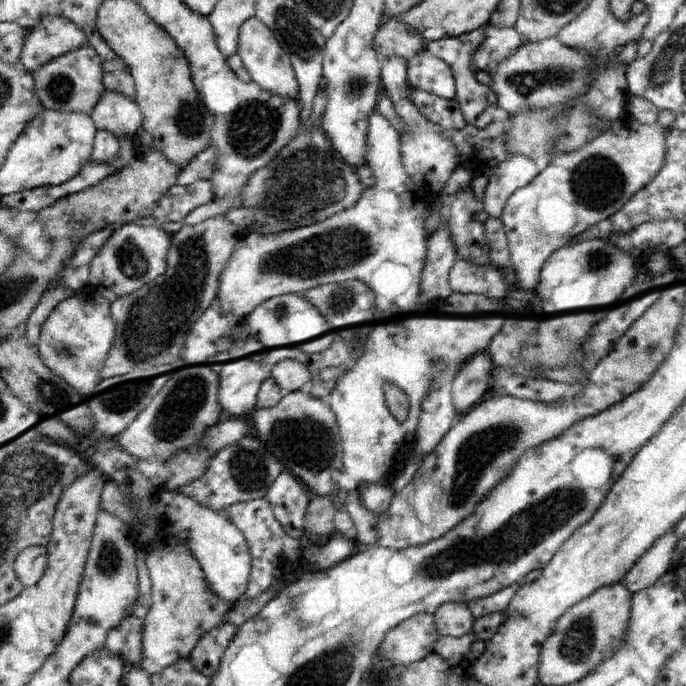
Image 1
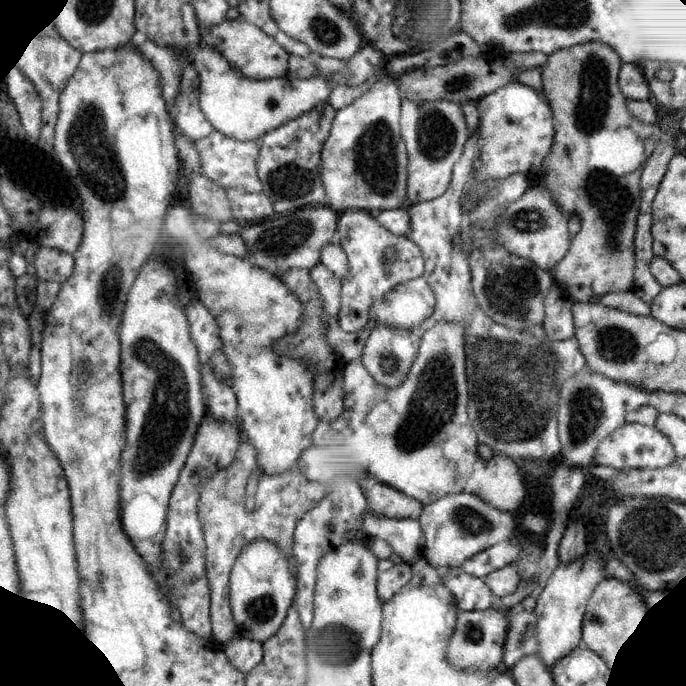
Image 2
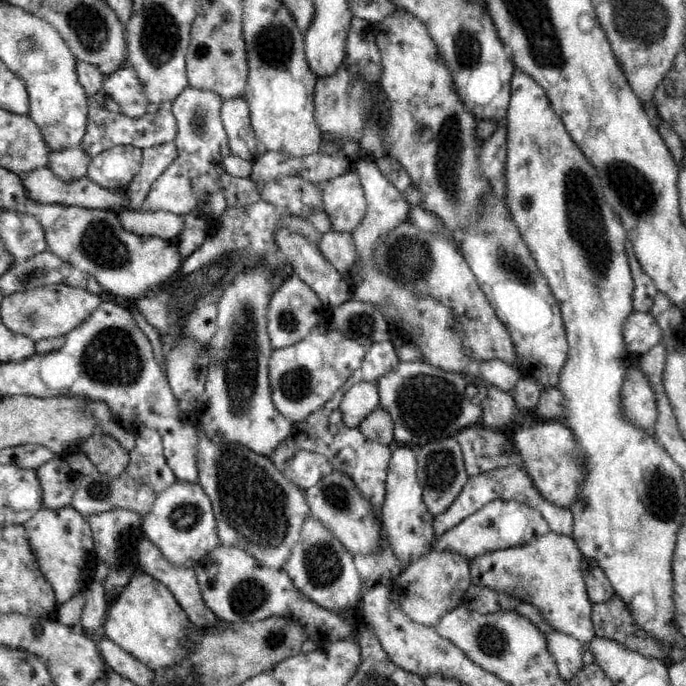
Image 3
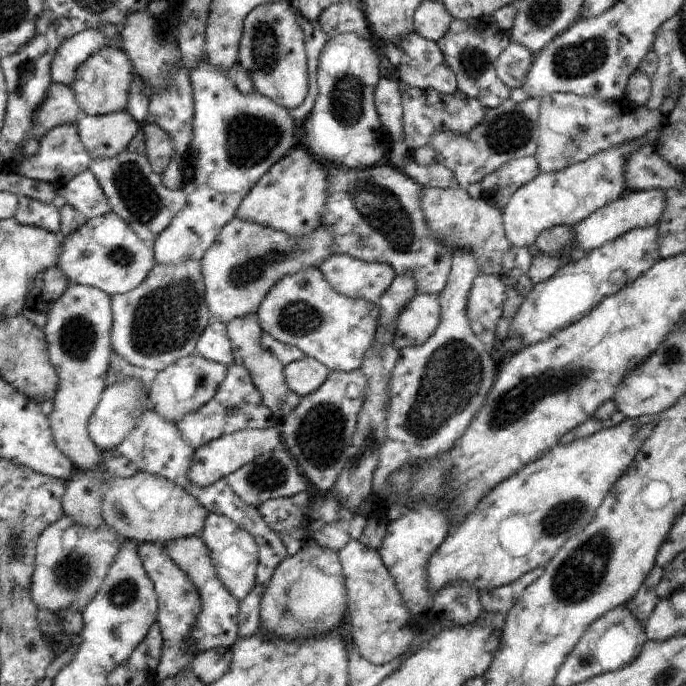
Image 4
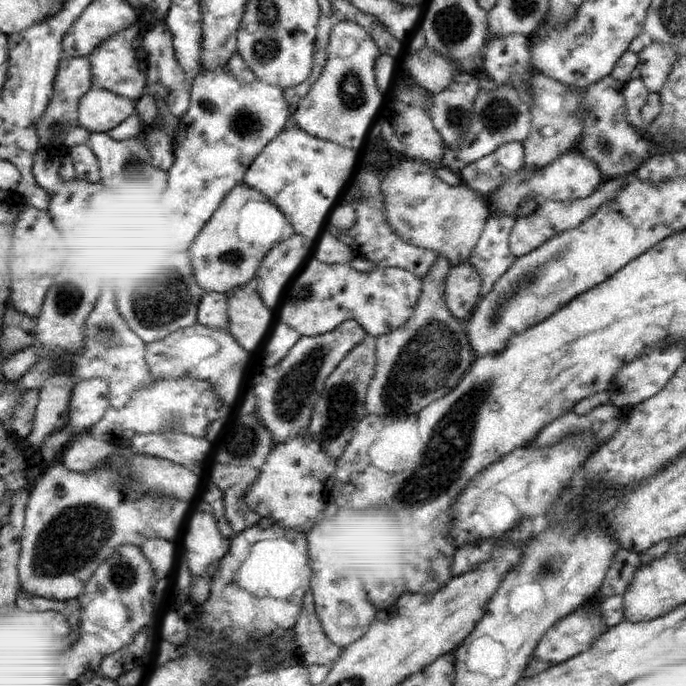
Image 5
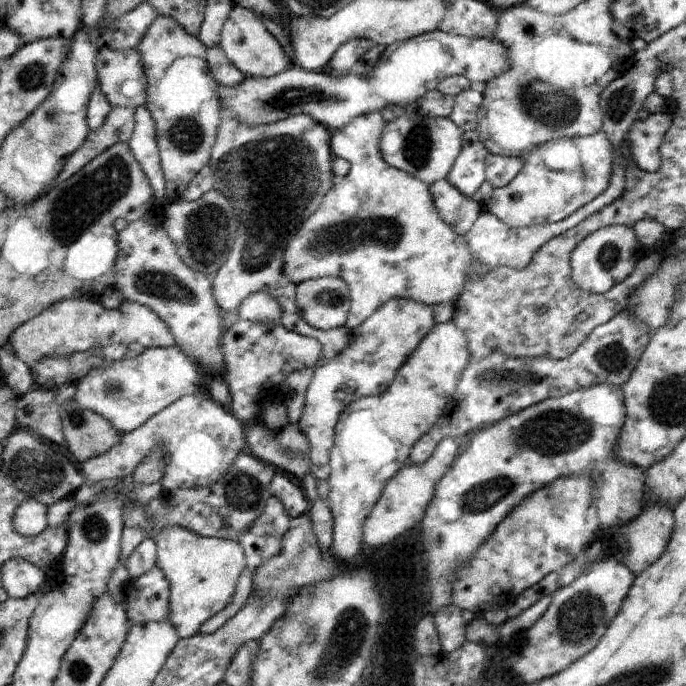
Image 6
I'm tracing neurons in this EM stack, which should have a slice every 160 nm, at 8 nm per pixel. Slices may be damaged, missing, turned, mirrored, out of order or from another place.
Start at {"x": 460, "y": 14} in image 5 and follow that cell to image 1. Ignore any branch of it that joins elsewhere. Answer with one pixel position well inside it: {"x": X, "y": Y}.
{"x": 478, "y": 102}

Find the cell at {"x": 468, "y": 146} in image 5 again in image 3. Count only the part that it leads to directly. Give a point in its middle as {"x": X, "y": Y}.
{"x": 203, "y": 147}

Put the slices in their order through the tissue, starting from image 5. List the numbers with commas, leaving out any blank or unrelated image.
5, 4, 3, 1, 2, 6

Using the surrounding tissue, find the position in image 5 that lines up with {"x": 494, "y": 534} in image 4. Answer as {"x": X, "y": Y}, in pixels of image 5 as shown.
{"x": 461, "y": 513}

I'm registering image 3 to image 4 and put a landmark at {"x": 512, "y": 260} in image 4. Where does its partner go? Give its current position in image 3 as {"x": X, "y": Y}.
{"x": 324, "y": 156}

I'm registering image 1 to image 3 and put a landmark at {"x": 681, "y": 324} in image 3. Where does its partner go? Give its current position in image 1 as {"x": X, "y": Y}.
{"x": 477, "y": 649}

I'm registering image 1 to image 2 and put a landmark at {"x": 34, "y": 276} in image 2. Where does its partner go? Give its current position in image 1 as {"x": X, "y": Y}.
{"x": 471, "y": 630}

